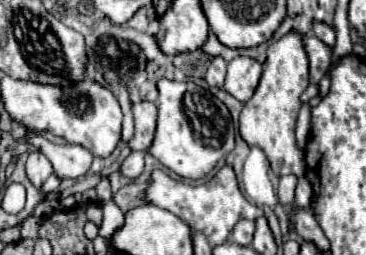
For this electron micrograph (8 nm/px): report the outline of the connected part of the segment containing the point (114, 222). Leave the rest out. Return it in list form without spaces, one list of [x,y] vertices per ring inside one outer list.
[[[114,200],[102,204],[102,210],[104,210],[104,218],[102,218],[102,224],[100,224],[98,234],[100,234],[102,238],[110,238],[112,232],[114,232],[116,228],[120,228],[120,222],[124,222],[124,214],[122,214],[122,210],[116,206]]]

